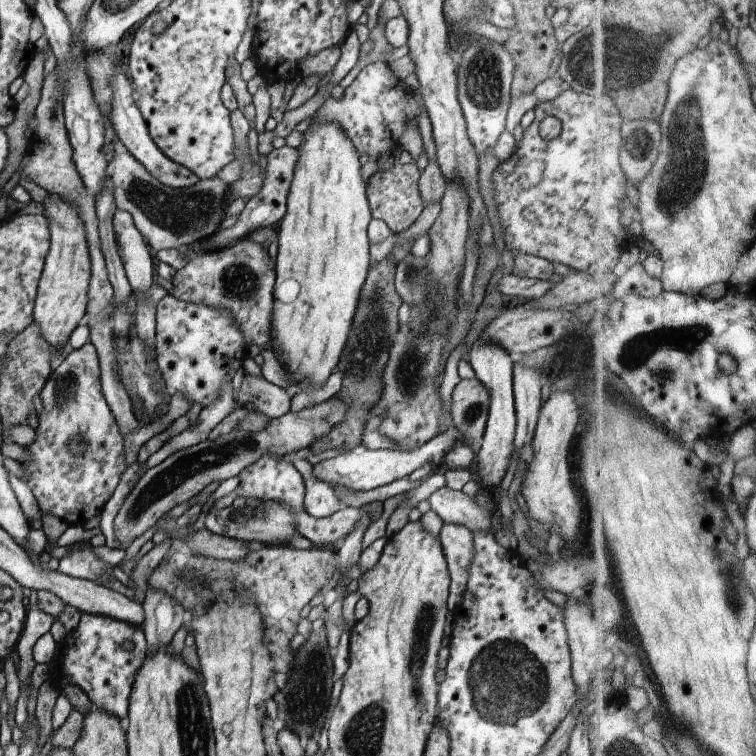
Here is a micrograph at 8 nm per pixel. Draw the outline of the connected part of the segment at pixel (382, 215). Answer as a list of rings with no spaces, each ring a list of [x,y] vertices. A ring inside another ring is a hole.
[[[416,159],[410,164],[395,163],[389,170],[379,170],[370,176],[367,182],[367,199],[371,208],[371,216],[382,219],[390,227],[392,233],[405,231],[422,214],[424,202],[418,192],[420,170]]]

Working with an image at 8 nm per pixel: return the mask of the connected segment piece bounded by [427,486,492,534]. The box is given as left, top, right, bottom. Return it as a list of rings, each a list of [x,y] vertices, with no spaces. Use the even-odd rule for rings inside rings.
[[[444,486],[435,490],[427,499],[430,508],[444,523],[464,526],[471,533],[490,532],[492,527],[490,513],[464,492]]]

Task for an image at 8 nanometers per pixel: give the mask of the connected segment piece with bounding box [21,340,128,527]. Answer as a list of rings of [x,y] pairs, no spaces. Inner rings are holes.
[[[88,340],[81,348],[74,349],[70,352],[70,356],[66,358],[58,368],[50,374],[50,377],[46,381],[46,384],[43,386],[40,394],[40,399],[42,400],[42,410],[38,413],[38,426],[35,429],[34,434],[36,434],[36,438],[34,438],[34,442],[30,444],[30,446],[24,446],[24,450],[26,451],[26,455],[28,456],[28,461],[22,462],[22,468],[27,471],[26,476],[23,478],[23,481],[26,482],[27,486],[30,490],[40,490],[40,494],[38,492],[32,492],[38,502],[38,506],[40,511],[43,514],[54,514],[56,518],[62,518],[66,524],[69,526],[82,526],[85,527],[87,522],[90,522],[92,518],[96,518],[96,516],[100,516],[102,514],[102,510],[104,510],[104,505],[110,497],[112,493],[118,486],[118,481],[120,480],[120,476],[122,473],[128,468],[124,458],[124,439],[122,434],[120,434],[120,429],[118,428],[118,423],[104,398],[104,394],[102,394],[101,388],[101,380],[100,380],[101,370],[99,366],[99,358],[97,354],[96,347]],[[74,437],[82,437],[84,440],[84,444],[86,444],[86,448],[84,448],[84,452],[82,454],[72,454],[70,450],[68,450],[68,442],[72,440]],[[42,490],[52,490],[52,498],[44,498],[46,494],[42,492]],[[74,490],[100,490],[100,498],[90,498],[90,492],[86,494],[82,494],[80,498],[74,498],[74,494],[80,494],[80,492],[74,492]]]

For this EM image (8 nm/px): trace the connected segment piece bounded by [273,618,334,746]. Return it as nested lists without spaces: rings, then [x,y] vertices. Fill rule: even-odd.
[[[321,618],[316,627],[306,637],[306,642],[295,653],[294,666],[287,673],[287,679],[281,689],[276,692],[273,700],[277,705],[277,720],[273,722],[275,729],[291,730],[296,734],[303,745],[316,730],[320,732],[328,720],[328,706],[330,706],[330,694],[332,694],[334,674],[333,653],[328,646],[326,628]]]

